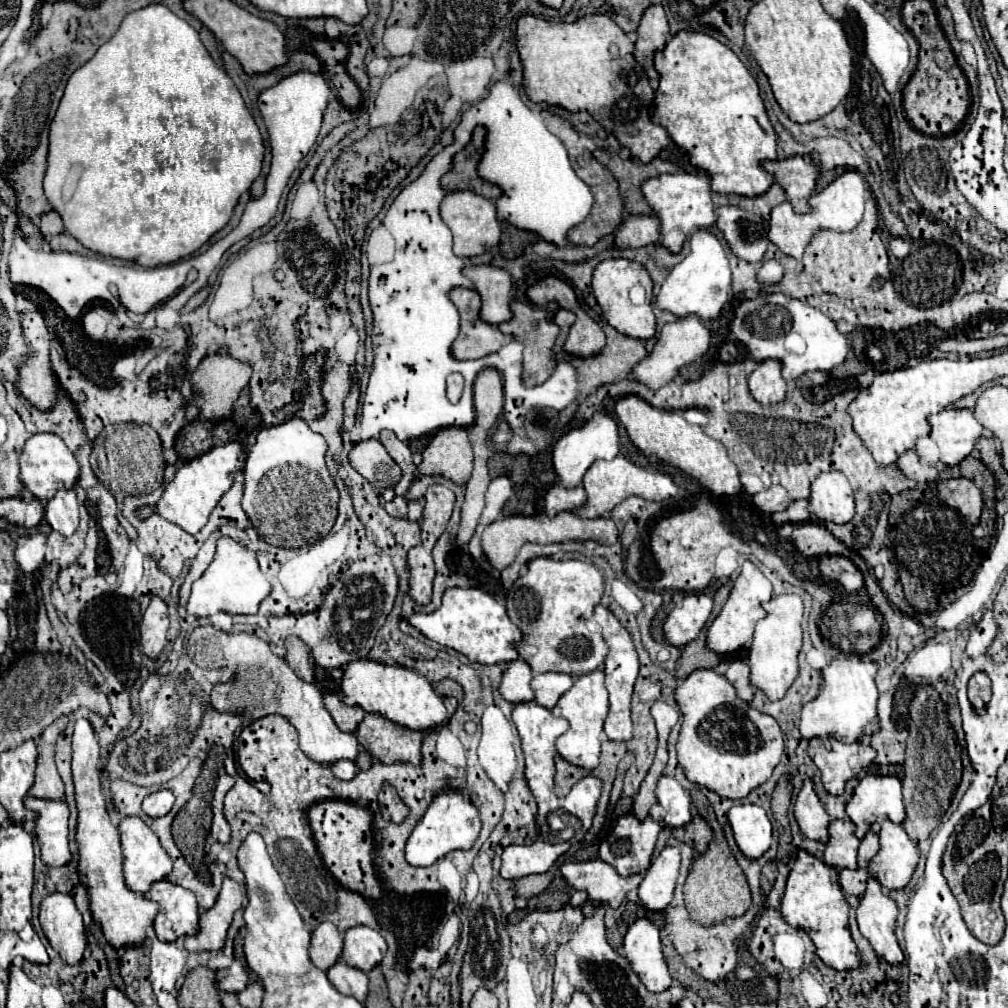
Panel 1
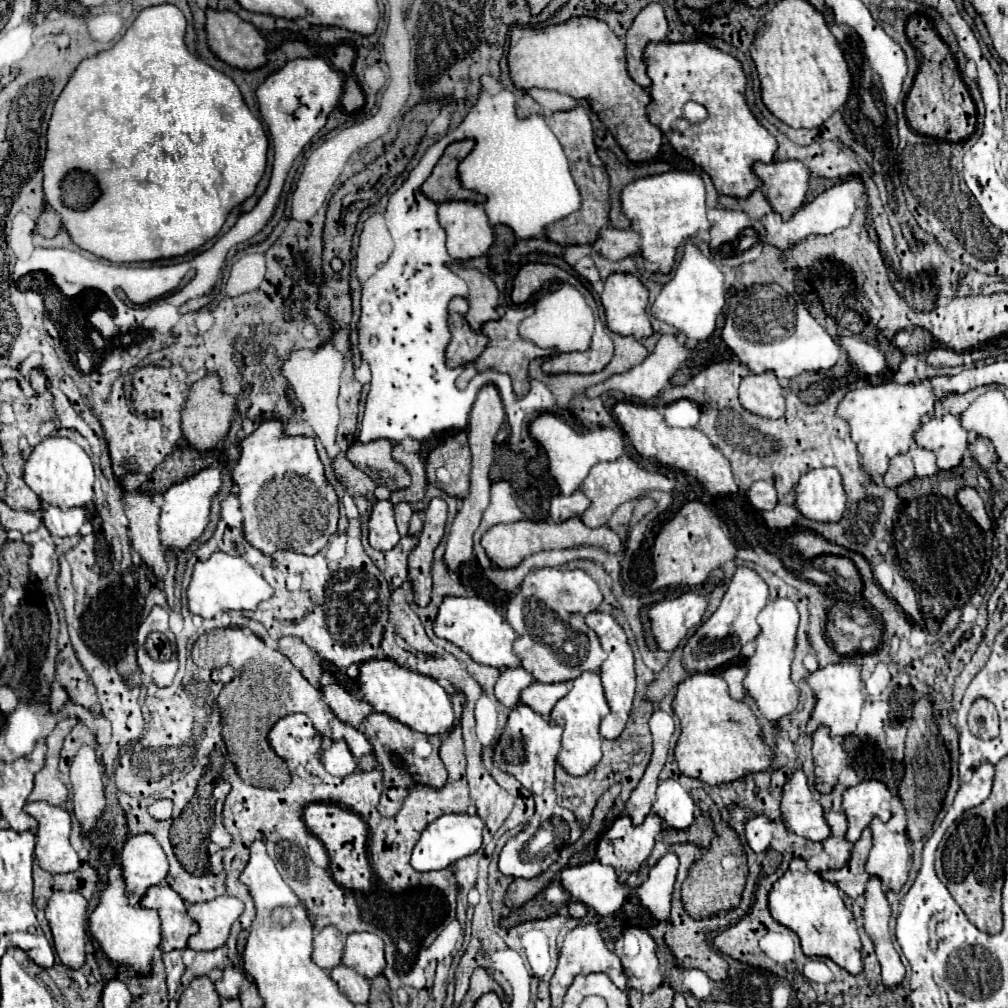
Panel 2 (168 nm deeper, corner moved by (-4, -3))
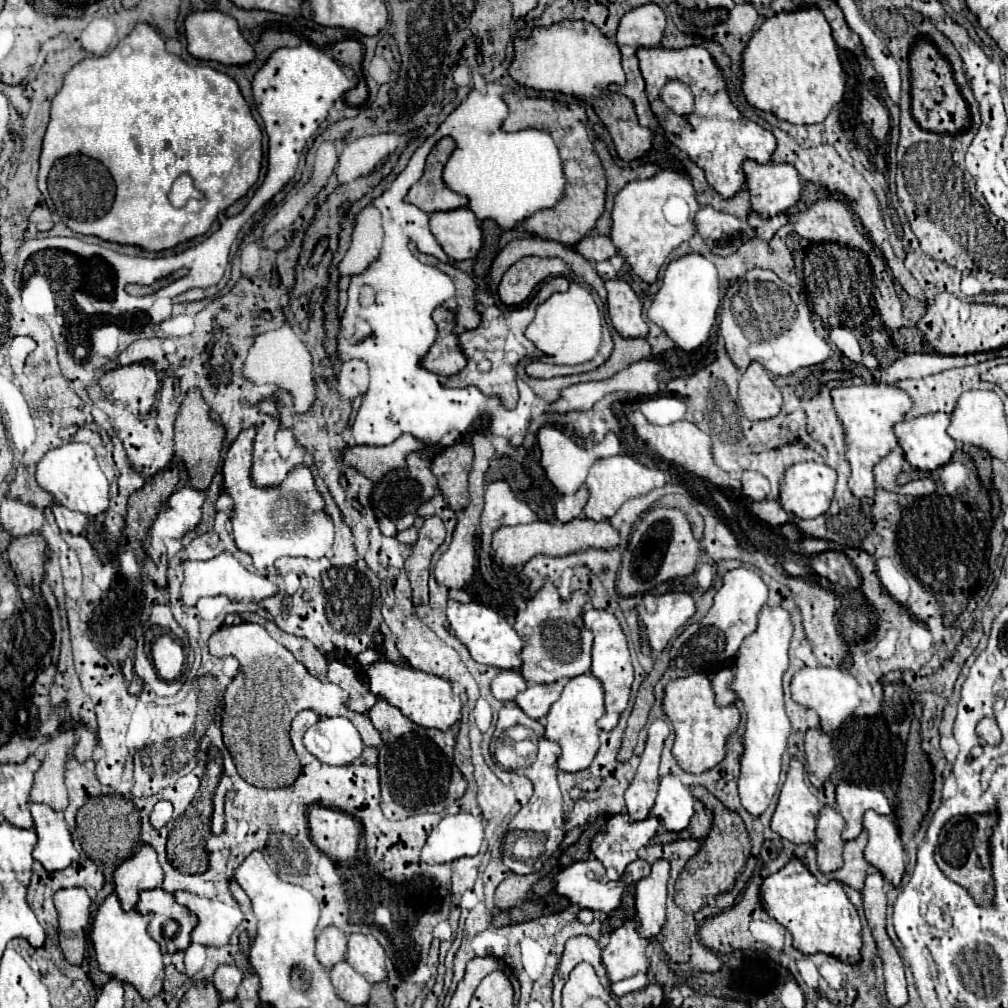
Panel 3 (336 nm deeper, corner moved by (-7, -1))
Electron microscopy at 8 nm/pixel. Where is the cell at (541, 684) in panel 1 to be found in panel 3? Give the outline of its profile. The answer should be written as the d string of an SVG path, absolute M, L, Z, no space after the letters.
M561 678L561 680L551 682L551 684L529 684L521 694L517 694L515 704L529 718L539 720L539 718L547 716L551 704L559 698L559 694L567 682L569 682L569 678Z

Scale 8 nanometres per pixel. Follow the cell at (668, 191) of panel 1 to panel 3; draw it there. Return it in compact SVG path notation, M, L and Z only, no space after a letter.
M663 170L663 172L659 172L653 178L629 182L617 194L617 204L615 204L613 212L611 212L611 222L613 224L611 224L611 236L609 238L615 242L615 248L619 250L619 256L647 284L657 280L659 268L667 260L669 252L673 252L681 242L689 240L695 234L693 218L687 220L681 226L675 226L675 224L667 222L667 218L663 214L663 204L671 196L683 198L689 204L689 208L691 208L691 216L695 216L695 212L699 210L699 204L695 200L697 194L695 194L695 190L691 186L689 176L673 172L673 170Z

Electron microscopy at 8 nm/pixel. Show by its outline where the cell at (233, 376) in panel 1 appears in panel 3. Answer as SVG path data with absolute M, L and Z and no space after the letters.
M191 390L187 392L187 396L183 398L179 412L177 412L177 420L175 420L175 456L185 464L187 472L189 472L189 486L195 490L207 490L217 464L221 460L221 448L223 448L223 438L225 438L225 428L213 420L209 406L205 404L203 396L199 390Z

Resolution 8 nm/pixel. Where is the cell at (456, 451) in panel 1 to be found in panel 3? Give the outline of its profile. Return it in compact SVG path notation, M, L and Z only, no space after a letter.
M461 442L449 446L431 464L431 470L437 476L437 486L453 512L463 510L469 502L467 476L471 472L471 462L473 448L467 442Z

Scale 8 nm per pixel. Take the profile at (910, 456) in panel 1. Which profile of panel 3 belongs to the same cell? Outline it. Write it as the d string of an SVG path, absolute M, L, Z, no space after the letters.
M895 448L891 450L885 458L881 458L877 464L875 464L875 482L885 488L885 490L891 490L891 492L897 492L897 474L901 472L901 466L905 464L905 458L903 458L903 450L901 448Z

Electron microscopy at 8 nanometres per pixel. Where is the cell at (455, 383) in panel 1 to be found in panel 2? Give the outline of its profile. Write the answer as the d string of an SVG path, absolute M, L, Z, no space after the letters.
M506 308L500 316L500 320L492 320L492 322L486 322L482 332L490 338L488 342L488 348L482 352L482 356L474 362L474 364L468 364L464 368L464 372L458 376L456 380L456 388L458 390L464 390L470 382L470 378L474 376L474 372L480 372L480 370L486 370L486 368L496 368L500 372L510 372L512 376L512 382L514 382L514 394L518 398L526 396L528 394L528 388L530 388L530 378L528 378L528 364L538 358L538 356L546 356L546 350L544 348L538 348L536 344L532 344L530 340L524 340L520 334L518 334L518 324L522 322L522 318L526 316L526 308Z

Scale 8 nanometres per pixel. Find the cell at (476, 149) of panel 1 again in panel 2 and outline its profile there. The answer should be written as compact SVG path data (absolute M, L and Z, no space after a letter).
M460 140L460 142L450 144L444 150L444 156L436 164L432 176L422 186L422 192L430 200L434 200L438 204L448 202L448 200L470 200L474 204L486 202L484 194L478 194L478 192L464 188L458 178L458 166L472 152L474 144L476 144L474 140Z

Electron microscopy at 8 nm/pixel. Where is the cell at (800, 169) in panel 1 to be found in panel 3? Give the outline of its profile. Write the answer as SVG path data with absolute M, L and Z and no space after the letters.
M743 162L751 210L761 216L777 216L801 198L799 172L791 164Z

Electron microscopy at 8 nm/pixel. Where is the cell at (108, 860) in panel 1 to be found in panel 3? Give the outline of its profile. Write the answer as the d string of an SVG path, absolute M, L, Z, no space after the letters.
M111 894L99 906L89 932L99 968L109 976L119 978L121 982L135 986L135 990L141 994L143 1000L157 996L163 988L163 978L165 978L163 954L159 950L159 944L147 934L147 924L149 924L147 916L141 916L135 910L125 912L119 904L119 898Z

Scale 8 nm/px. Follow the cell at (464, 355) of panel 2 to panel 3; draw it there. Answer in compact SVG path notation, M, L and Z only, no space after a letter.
M439 306L439 308L435 308L435 314L431 314L431 316L435 318L439 332L437 332L437 338L435 338L431 350L423 356L421 366L439 376L453 376L459 370L463 370L467 364L467 358L461 352L457 336L453 332L455 314L447 308Z

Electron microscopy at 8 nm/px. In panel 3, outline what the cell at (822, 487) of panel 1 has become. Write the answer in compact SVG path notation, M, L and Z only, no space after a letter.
M817 462L793 464L783 472L779 486L779 504L783 506L785 512L791 512L799 518L817 518L819 514L827 512L833 500L835 482L837 482L837 474L827 464L817 464Z

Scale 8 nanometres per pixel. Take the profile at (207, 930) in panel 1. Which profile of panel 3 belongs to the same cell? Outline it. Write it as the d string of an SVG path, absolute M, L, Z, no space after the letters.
M179 890L173 894L175 900L187 906L197 916L197 926L191 932L191 940L203 946L225 946L243 920L243 912L223 902L199 898L191 892Z

